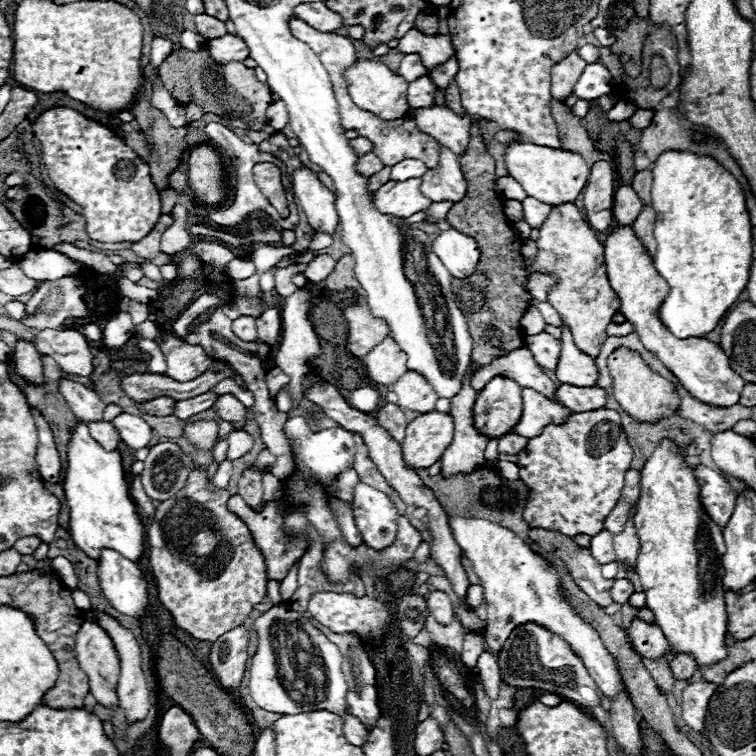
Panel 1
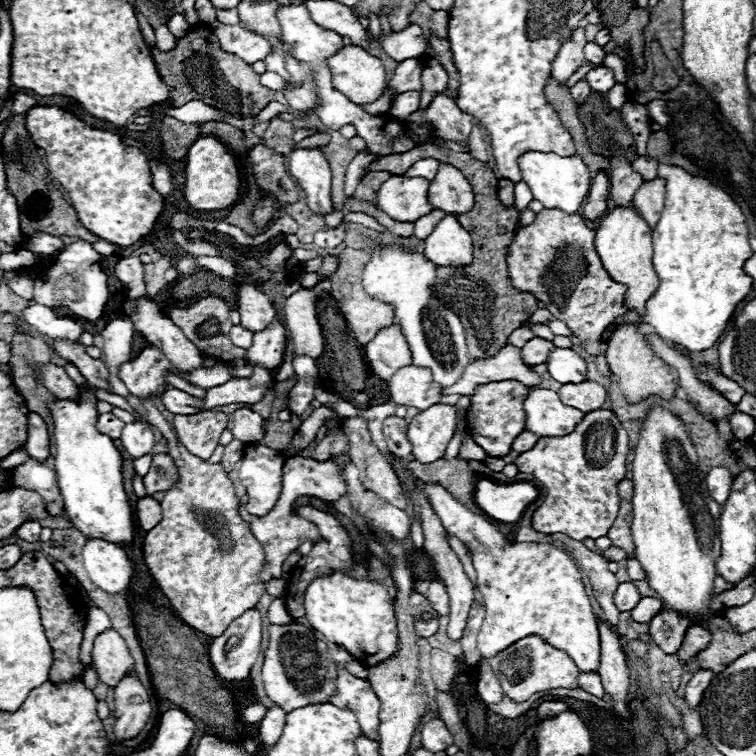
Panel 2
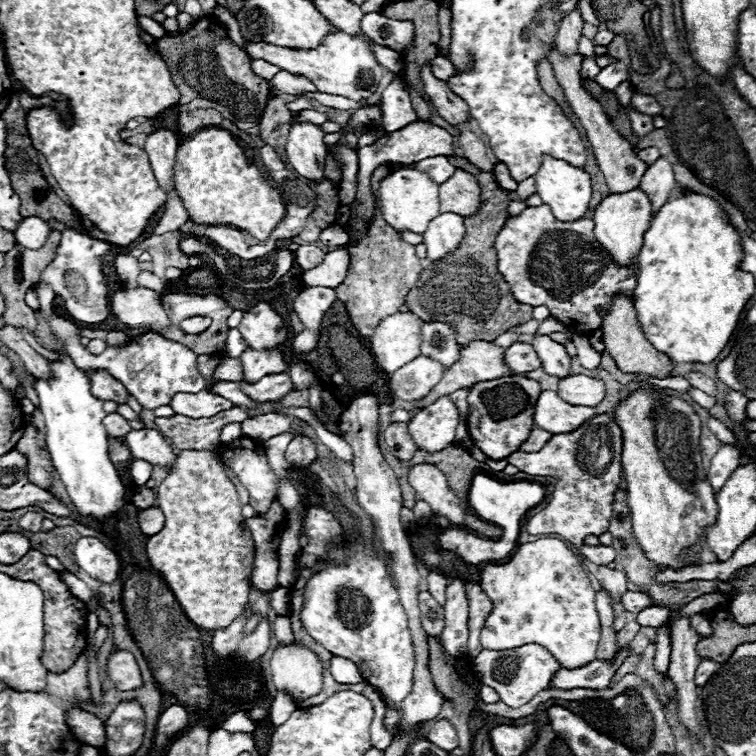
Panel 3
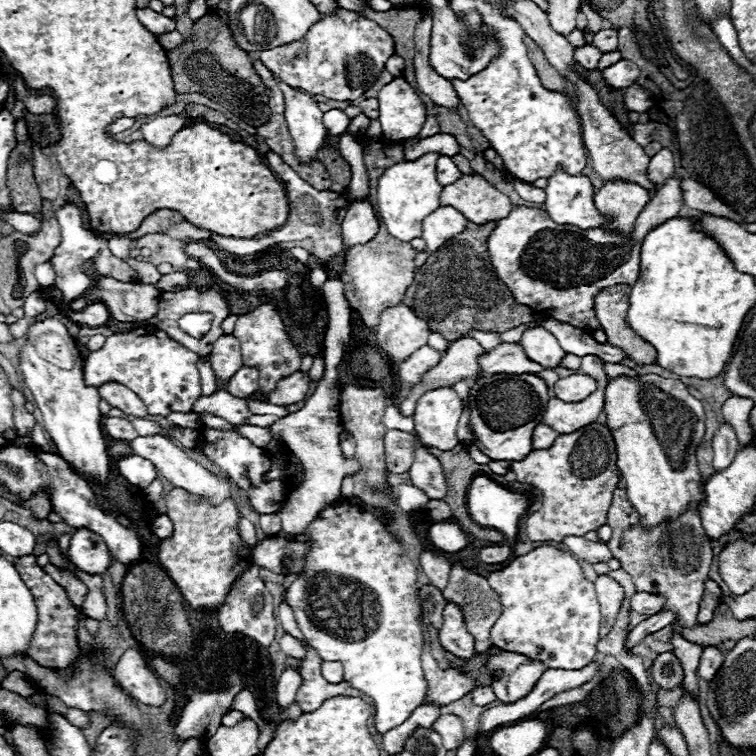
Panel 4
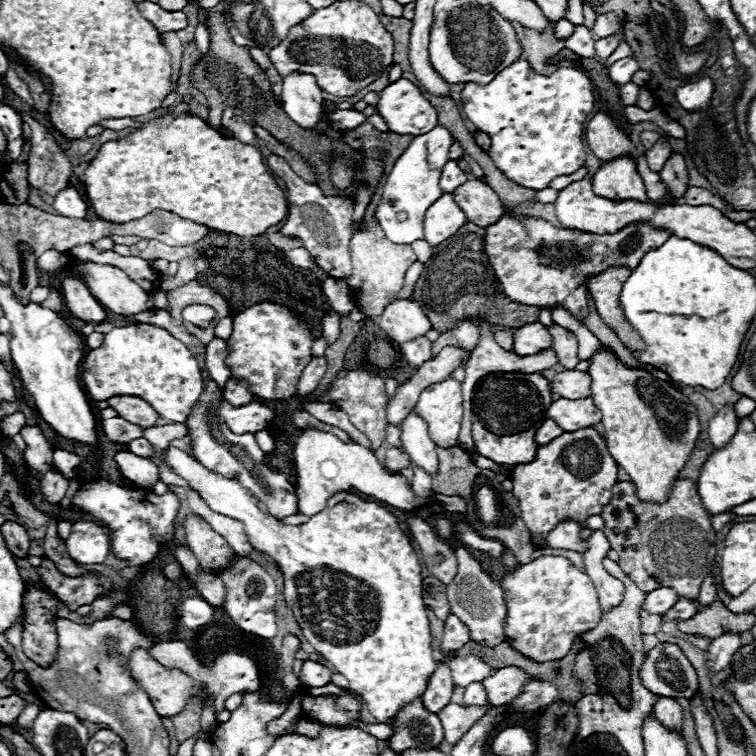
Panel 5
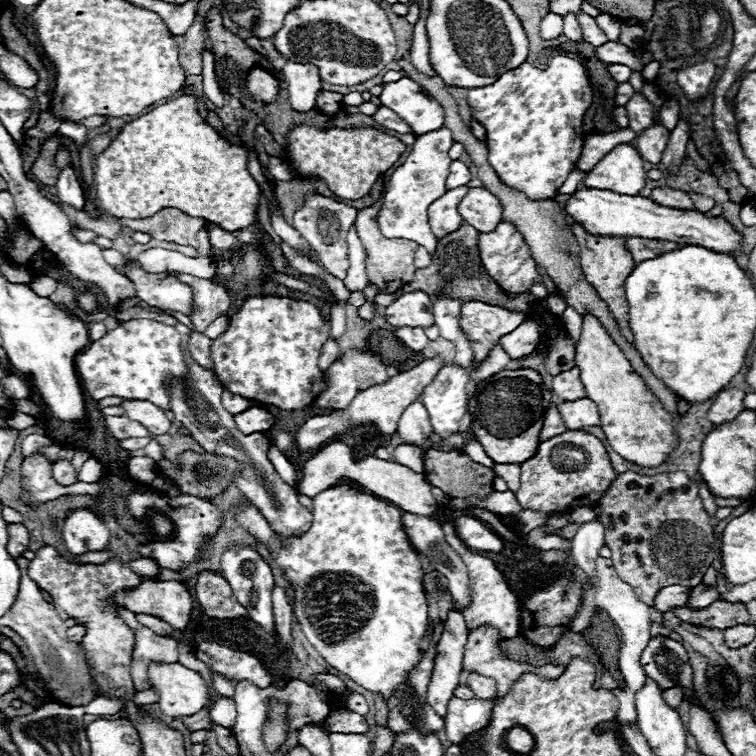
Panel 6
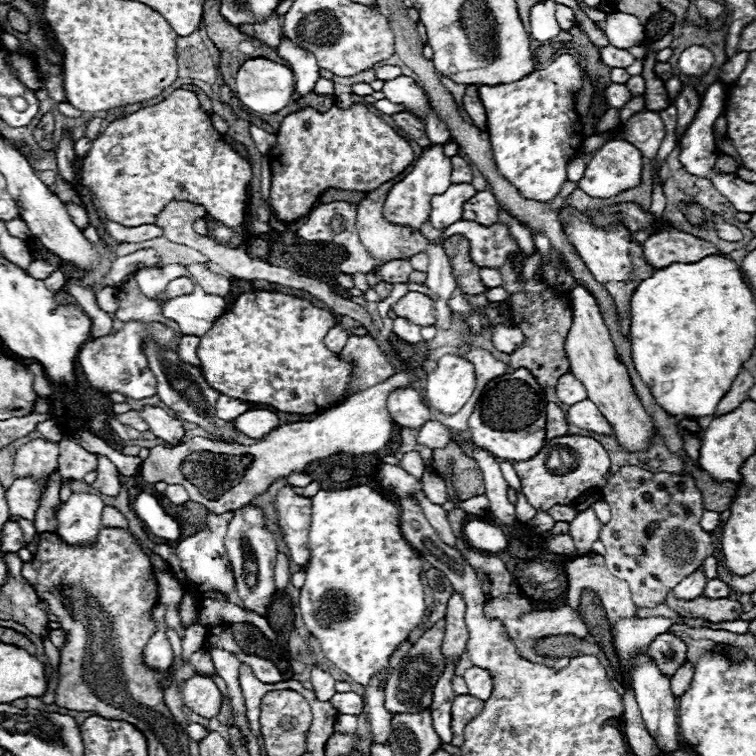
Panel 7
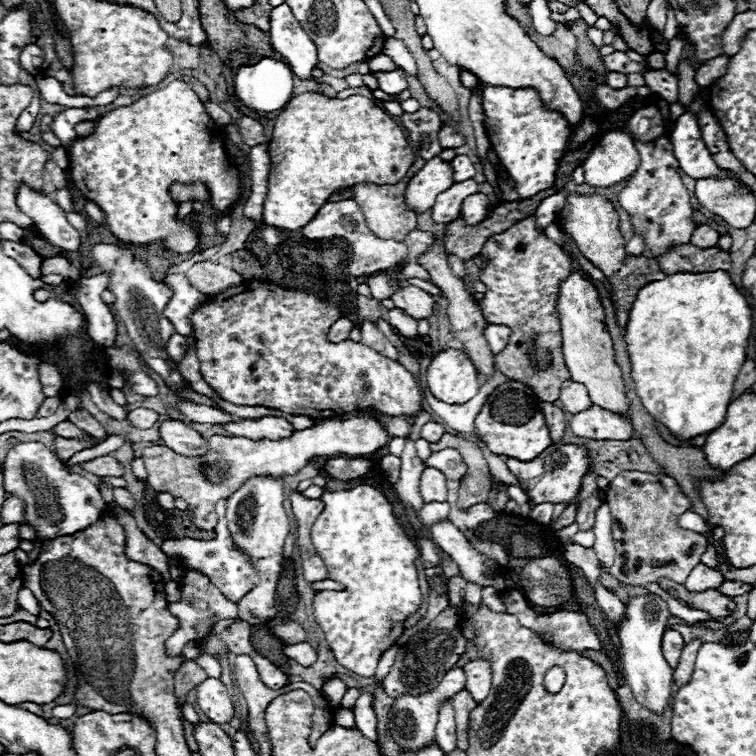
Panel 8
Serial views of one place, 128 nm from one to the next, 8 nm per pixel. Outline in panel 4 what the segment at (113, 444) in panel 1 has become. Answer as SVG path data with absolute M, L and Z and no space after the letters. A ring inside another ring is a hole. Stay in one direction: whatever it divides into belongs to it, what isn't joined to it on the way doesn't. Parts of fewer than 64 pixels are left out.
M106 418L104 432L114 440L124 440L124 442L132 442L132 438L138 436L128 418Z

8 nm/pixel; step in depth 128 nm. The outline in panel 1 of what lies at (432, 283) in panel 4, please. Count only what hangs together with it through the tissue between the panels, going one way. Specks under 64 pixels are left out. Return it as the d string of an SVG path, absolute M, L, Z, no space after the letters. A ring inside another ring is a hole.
M476 122L470 128L468 150L464 152L464 156L460 156L460 168L468 182L468 194L464 196L464 200L452 206L452 210L448 212L448 222L456 230L476 238L476 244L480 246L480 266L470 278L452 278L452 294L456 296L460 310L468 318L468 330L474 340L472 362L478 366L486 366L494 358L522 348L524 332L520 326L520 318L530 308L532 294L526 288L522 254L518 250L512 250L514 232L508 218L504 216L502 198L494 188L498 180L498 176L494 174L496 164L480 138Z

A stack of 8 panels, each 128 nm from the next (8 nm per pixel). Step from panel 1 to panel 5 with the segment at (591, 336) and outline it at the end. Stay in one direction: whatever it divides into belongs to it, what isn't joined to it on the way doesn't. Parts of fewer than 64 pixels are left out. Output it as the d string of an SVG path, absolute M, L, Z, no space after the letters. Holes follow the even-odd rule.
M672 152L672 158L660 170L660 180L668 186L672 196L684 196L688 190L688 166L680 152ZM504 214L494 226L486 228L486 238L484 238L484 248L490 258L490 266L508 298L520 304L528 306L548 306L554 308L556 304L566 306L578 320L586 314L586 292L584 284L590 274L600 274L608 266L628 266L636 268L642 256L652 250L662 246L668 240L668 234L652 230L648 224L632 224L616 234L588 234L580 230L568 230L568 228L556 228L546 220L540 218L512 218Z

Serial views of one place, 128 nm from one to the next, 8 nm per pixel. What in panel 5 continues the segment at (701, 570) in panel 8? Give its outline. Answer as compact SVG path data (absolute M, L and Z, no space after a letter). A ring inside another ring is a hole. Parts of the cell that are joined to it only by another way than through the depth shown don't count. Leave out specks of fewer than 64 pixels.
M658 588L646 594L646 600L642 604L642 608L650 614L666 614L676 602L678 602L678 594L672 588Z

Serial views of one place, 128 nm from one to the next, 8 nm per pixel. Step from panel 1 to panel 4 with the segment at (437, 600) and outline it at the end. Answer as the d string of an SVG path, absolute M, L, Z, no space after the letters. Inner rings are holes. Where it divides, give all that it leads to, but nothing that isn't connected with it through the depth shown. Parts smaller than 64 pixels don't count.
M422 548L422 552L420 552L420 568L428 576L430 584L434 584L440 590L446 588L452 564L442 556L442 552L432 550L432 548Z

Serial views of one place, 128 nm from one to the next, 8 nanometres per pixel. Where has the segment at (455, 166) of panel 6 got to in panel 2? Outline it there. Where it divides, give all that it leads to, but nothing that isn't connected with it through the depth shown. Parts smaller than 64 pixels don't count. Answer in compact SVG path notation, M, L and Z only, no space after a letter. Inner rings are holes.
M424 158L424 160L418 160L416 164L412 164L410 170L406 172L406 176L422 176L426 180L432 180L438 174L438 166L440 166L440 162L436 158Z

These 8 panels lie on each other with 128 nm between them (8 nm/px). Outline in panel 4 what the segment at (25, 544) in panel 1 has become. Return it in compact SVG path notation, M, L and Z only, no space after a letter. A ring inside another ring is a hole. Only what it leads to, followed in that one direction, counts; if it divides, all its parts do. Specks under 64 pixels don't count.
M42 492L32 494L32 498L26 502L26 508L30 508L36 518L46 518L52 512L50 498L48 498L48 494L42 494Z

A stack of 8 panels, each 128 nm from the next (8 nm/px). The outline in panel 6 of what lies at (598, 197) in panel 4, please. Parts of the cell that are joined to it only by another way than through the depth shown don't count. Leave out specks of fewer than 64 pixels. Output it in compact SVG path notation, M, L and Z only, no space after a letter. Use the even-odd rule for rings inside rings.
M630 144L614 146L582 180L582 186L616 190L616 194L640 194L646 184L642 156Z

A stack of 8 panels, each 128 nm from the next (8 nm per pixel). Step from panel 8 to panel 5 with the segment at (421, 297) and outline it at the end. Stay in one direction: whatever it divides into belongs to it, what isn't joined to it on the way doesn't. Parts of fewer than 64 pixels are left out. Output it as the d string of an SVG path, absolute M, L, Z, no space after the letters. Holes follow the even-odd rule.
M410 298L388 304L378 318L378 326L398 344L424 336L432 328L424 308Z

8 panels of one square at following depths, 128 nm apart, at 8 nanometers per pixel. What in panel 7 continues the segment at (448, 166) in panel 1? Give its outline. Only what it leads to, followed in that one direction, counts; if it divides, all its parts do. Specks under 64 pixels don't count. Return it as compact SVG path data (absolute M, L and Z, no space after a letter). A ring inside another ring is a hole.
M490 190L476 192L470 200L464 202L462 206L462 218L482 224L482 226L492 226L498 222L498 202Z

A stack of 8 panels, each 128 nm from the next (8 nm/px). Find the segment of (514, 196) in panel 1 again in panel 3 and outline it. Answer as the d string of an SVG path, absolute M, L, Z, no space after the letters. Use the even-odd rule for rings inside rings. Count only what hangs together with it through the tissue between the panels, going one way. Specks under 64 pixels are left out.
M526 178L526 180L520 182L518 188L516 188L516 194L518 194L520 198L528 198L528 196L534 194L534 192L536 192L536 180L534 180L534 178Z

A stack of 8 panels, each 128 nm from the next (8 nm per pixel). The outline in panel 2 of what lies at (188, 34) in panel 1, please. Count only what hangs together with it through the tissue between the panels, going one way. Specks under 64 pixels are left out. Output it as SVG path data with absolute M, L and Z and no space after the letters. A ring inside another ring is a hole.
M172 14L172 18L168 18L168 28L176 38L182 38L184 34L188 34L190 24L184 20L182 14Z

